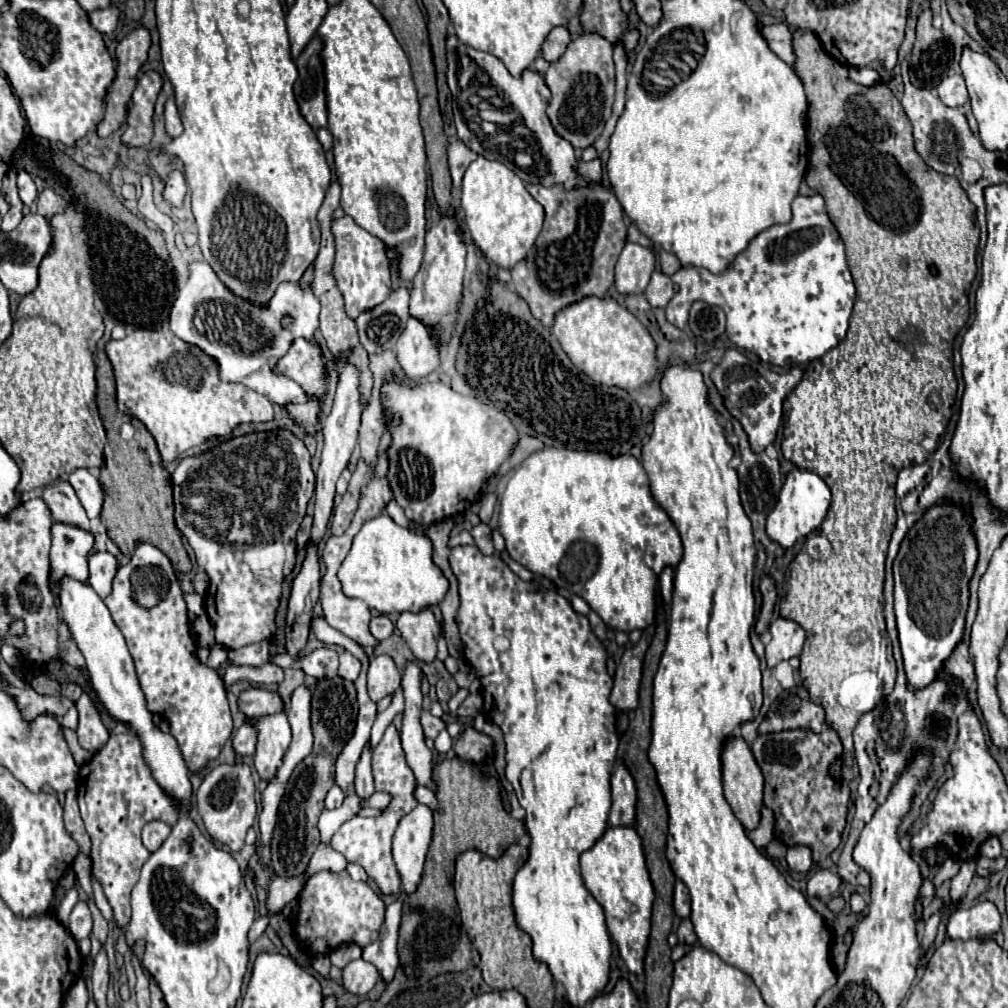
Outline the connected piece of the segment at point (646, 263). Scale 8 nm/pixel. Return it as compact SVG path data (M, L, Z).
M626 243L616 263L616 291L620 295L640 295L650 281L654 265L656 257L650 249Z

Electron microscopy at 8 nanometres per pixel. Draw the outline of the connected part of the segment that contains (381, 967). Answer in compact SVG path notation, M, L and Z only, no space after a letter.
M400 891L400 901L390 905L386 909L386 921L380 929L380 939L376 943L370 943L362 951L362 959L372 963L382 981L388 985L394 979L394 971L398 967L398 953L396 953L396 941L398 941L398 925L400 925L400 905L404 899L404 893Z

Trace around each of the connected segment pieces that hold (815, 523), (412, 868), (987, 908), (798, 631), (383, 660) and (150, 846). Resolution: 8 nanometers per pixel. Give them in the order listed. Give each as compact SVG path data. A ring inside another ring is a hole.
M794 469L782 485L782 491L780 491L780 497L778 497L778 503L776 503L774 511L768 515L766 535L774 543L778 543L780 547L788 549L796 543L798 537L804 537L804 535L816 531L822 525L828 507L830 507L830 489L828 489L828 485L816 473Z
M418 804L404 819L400 819L392 841L392 855L400 873L402 891L412 895L424 871L424 859L432 841L432 811Z
M980 901L974 907L958 909L948 921L950 939L988 939L1000 931L1002 917L994 903Z
M778 617L769 628L770 643L766 645L766 663L767 667L776 667L780 661L784 659L792 659L792 657L798 657L800 651L802 651L802 645L804 645L804 629L790 621L790 619L782 619Z
M388 655L372 657L366 675L368 675L368 695L374 703L382 701L386 695L392 695L400 687L402 679L398 667Z
M150 821L142 829L142 843L148 851L156 851L170 835L170 825L164 821Z

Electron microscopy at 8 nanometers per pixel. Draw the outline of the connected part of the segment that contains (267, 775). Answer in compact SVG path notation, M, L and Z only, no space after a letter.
M284 713L258 717L256 731L258 731L258 743L254 753L254 767L262 779L270 781L290 745L292 731Z

